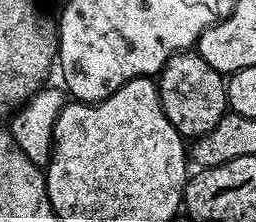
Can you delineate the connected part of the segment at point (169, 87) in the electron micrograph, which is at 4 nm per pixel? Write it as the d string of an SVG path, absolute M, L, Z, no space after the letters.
M188 50L171 56L163 71L158 73L157 83L161 106L169 122L173 122L184 138L204 136L229 111L224 73L213 70L213 66L209 66L209 62L205 62L198 51Z

